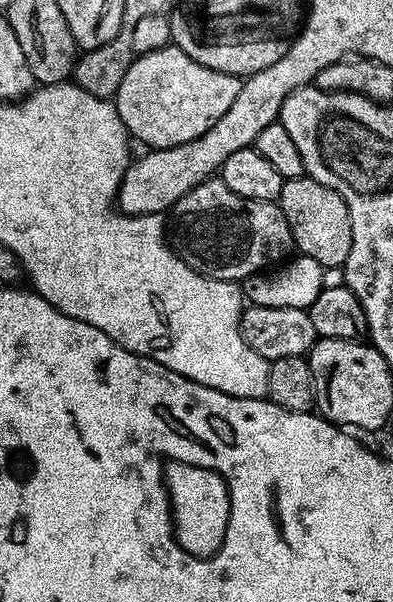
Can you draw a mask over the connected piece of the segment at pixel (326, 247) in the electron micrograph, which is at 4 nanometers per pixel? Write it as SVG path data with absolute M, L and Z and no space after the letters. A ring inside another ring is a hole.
M301 177L284 181L278 202L282 217L286 217L286 225L290 225L295 250L306 257L314 257L314 261L324 268L343 267L346 257L350 257L352 244L350 209L346 209L346 201L342 201L334 189Z

